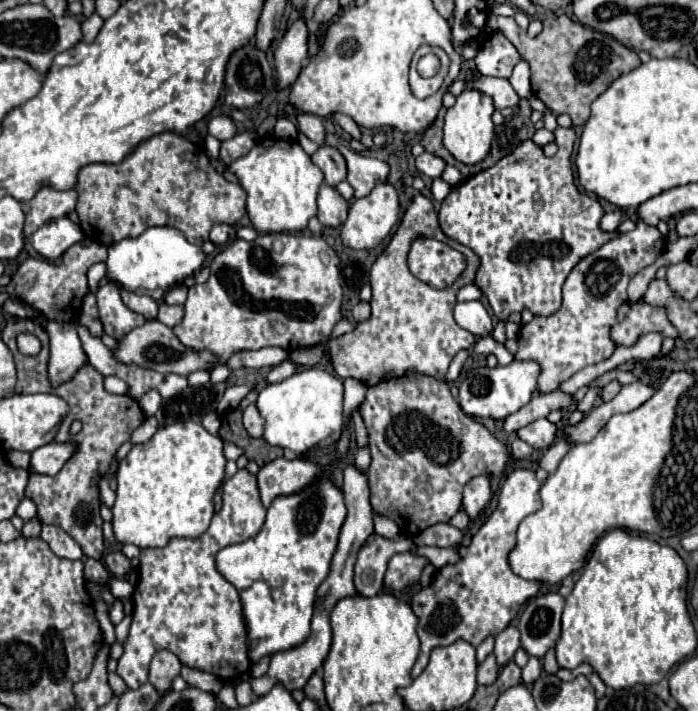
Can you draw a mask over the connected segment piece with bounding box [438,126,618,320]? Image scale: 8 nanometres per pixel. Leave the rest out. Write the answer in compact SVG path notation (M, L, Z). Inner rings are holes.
M556 128L554 130L558 152L548 158L542 148L532 140L518 144L508 156L500 158L492 168L468 178L464 184L452 188L452 192L444 198L438 220L442 232L450 238L468 246L478 258L480 266L474 278L474 286L488 298L498 320L506 320L512 312L522 312L528 308L532 314L550 316L562 304L562 284L570 270L590 252L598 250L604 242L608 242L618 232L602 232L598 228L604 210L600 202L588 194L578 192L572 178L570 156L574 150L574 130L572 128Z

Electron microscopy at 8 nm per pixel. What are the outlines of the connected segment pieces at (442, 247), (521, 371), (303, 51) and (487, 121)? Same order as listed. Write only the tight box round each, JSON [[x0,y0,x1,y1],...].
[[408,238,466,288],[460,360,540,420],[274,18,308,88],[444,90,494,164]]

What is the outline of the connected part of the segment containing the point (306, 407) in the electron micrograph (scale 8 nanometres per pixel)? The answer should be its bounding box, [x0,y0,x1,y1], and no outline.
[256,368,344,454]

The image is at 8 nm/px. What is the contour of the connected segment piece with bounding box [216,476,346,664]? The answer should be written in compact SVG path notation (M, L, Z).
M322 476L318 482L310 484L300 494L276 498L268 508L262 530L254 538L242 544L226 546L218 552L216 568L230 584L236 586L242 600L242 612L248 628L248 656L252 664L256 664L264 656L296 648L310 636L316 590L330 572L330 560L334 556L344 518L346 506L342 490L338 490L328 476Z

